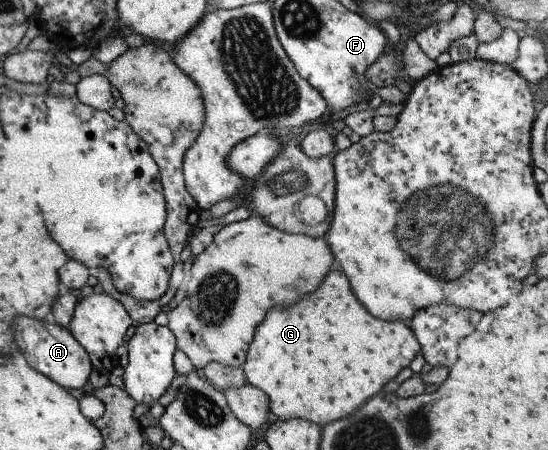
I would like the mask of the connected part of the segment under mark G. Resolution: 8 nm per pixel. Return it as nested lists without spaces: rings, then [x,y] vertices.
[[[335,266],[326,273],[317,289],[297,299],[293,305],[271,308],[255,330],[242,368],[247,383],[267,394],[270,413],[276,419],[301,418],[324,426],[350,416],[369,397],[377,395],[385,383],[395,379],[401,369],[409,367],[422,350],[409,321],[381,321],[363,309],[351,289],[345,272]]]

